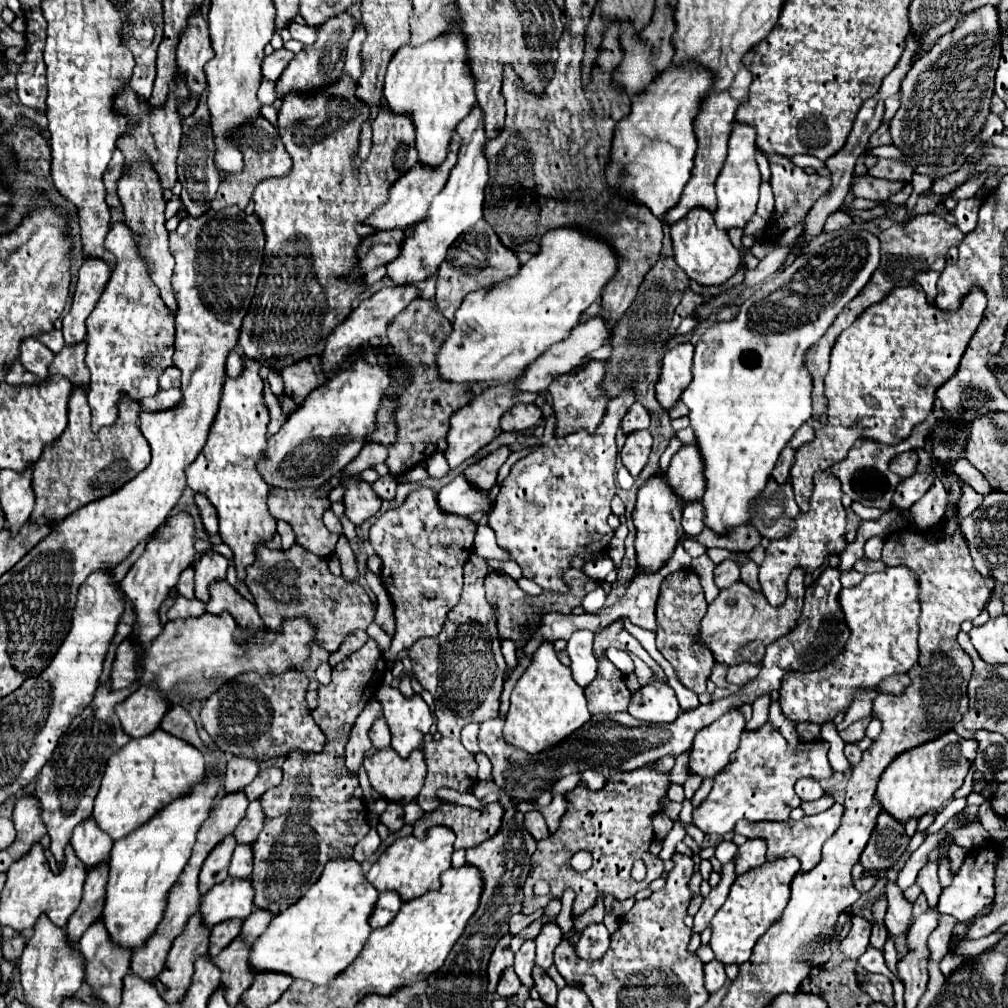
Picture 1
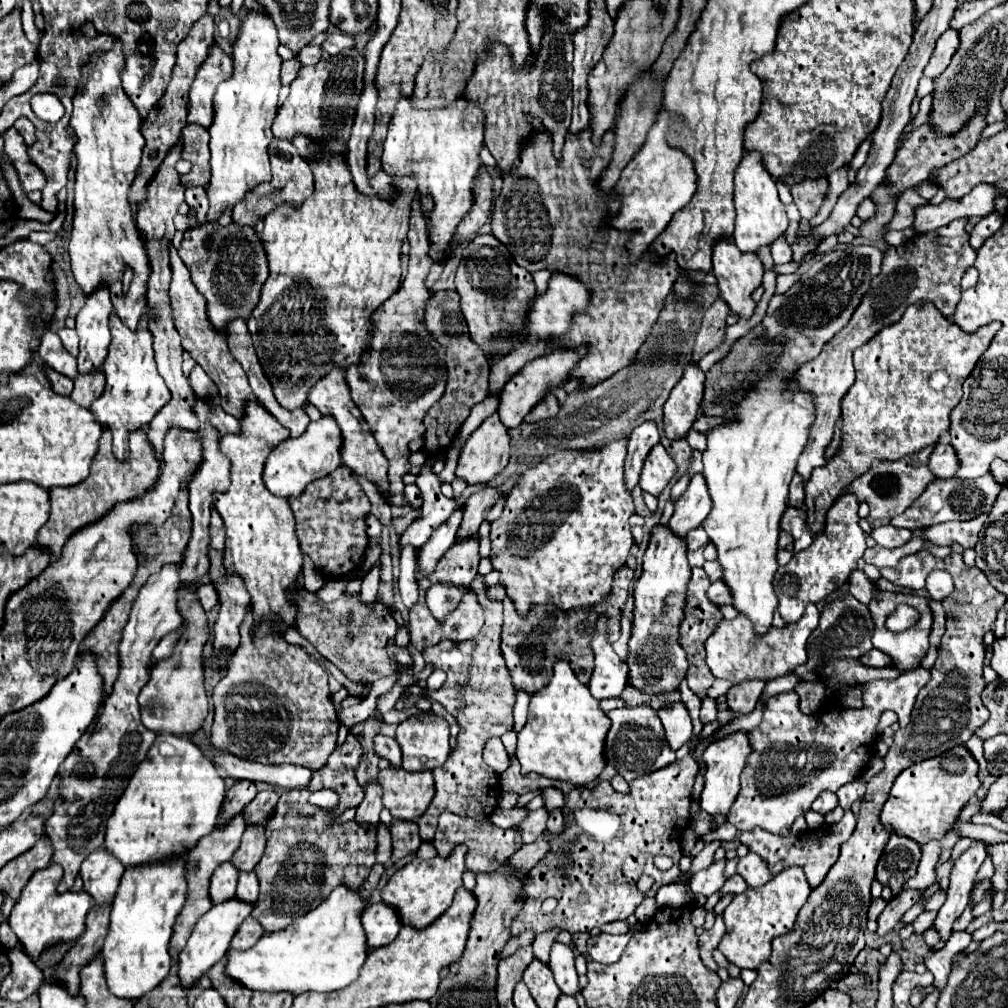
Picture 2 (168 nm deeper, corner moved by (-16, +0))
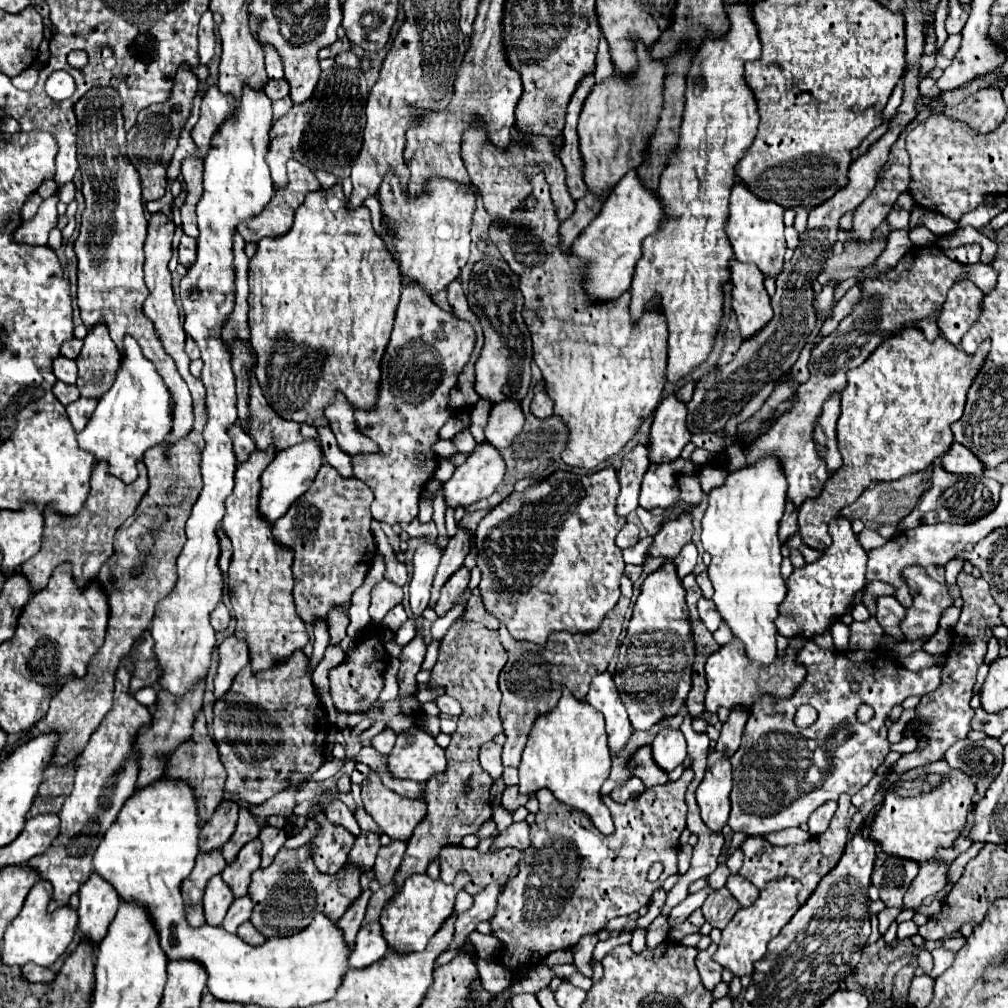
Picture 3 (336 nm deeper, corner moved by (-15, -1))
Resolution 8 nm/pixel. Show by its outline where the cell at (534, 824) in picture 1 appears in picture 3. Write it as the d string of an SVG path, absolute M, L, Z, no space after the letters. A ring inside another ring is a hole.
M525 820L521 822L513 822L505 832L501 832L495 842L493 842L493 850L499 850L499 848L505 848L505 846L513 846L513 848L519 848L519 850L527 850L531 846L531 840L529 840L529 824Z

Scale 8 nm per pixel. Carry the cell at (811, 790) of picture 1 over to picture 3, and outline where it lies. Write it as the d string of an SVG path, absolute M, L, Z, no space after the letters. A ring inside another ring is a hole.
M825 802L823 806L819 806L819 808L811 814L811 818L809 818L809 822L807 822L809 832L811 832L813 836L815 836L815 834L823 834L823 832L829 828L829 822L831 822L835 810L837 810L837 802Z

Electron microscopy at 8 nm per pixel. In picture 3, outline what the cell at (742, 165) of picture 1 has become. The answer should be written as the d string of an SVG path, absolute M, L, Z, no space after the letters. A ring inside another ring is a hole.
M737 182L731 190L731 204L729 204L729 224L727 234L731 238L731 246L735 252L735 260L739 262L753 262L759 266L759 270L765 276L777 276L783 266L783 254L785 254L785 238L783 238L783 208L777 202L767 202L761 198L755 198L743 186L743 182Z

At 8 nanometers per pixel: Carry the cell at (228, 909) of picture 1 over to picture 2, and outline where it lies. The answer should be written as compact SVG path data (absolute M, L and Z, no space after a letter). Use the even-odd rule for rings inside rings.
M226 901L224 905L214 905L206 915L202 915L202 919L196 923L196 929L194 933L190 935L186 947L180 951L178 955L178 977L180 977L180 983L182 987L190 989L194 987L200 977L214 965L218 963L224 953L228 951L228 945L230 945L230 939L234 937L236 929L240 927L240 923L250 917L252 913L252 905L242 905L242 901Z

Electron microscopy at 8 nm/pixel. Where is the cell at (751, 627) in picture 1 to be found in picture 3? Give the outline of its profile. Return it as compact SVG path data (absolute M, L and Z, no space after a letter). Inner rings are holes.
M803 636L793 638L785 650L785 656L781 658L777 656L775 662L771 662L771 666L755 666L755 662L751 662L747 654L743 654L743 642L737 642L737 638L721 646L721 650L711 654L705 664L705 674L707 674L707 684L709 684L709 690L705 696L707 712L717 712L719 706L725 706L725 708L753 706L753 702L765 692L777 698L789 698L807 676L805 666L799 666L799 662L795 662L799 648L805 646L805 642L807 640L803 640Z

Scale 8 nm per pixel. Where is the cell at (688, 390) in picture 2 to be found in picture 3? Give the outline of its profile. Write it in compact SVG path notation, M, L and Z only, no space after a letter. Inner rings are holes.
M669 394L659 404L649 436L651 462L671 462L679 458L683 446L691 440L685 414L687 414L685 402L677 394Z

